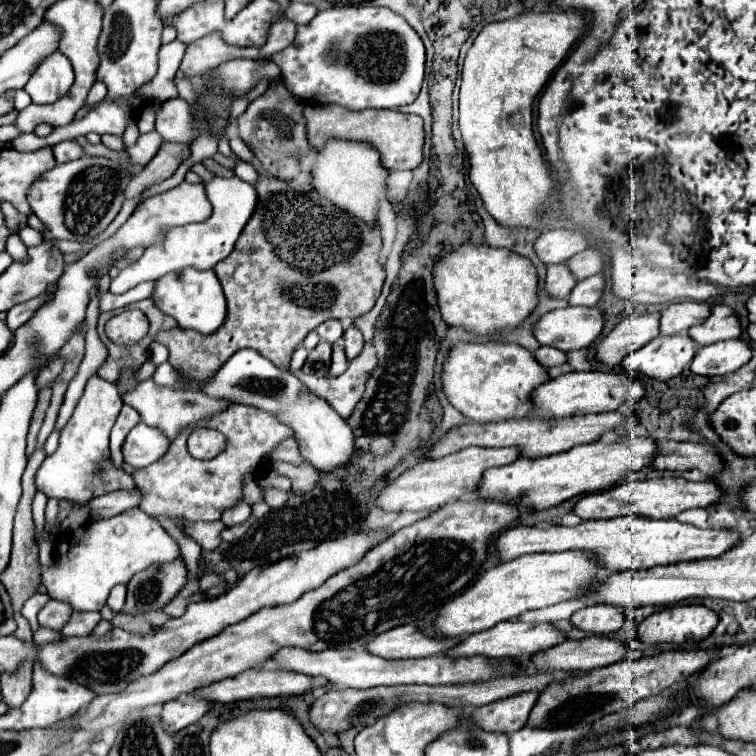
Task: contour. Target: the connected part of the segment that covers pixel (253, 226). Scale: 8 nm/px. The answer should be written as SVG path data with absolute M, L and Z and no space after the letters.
M263 175L255 183L255 189L259 193L259 203L253 217L239 235L233 253L213 269L227 297L227 321L221 331L209 337L185 329L163 331L157 335L157 341L171 353L171 365L181 371L181 379L189 385L209 383L221 363L241 349L255 349L275 367L285 371L289 369L289 359L295 347L309 331L317 329L317 325L327 319L357 319L359 315L371 311L381 293L385 271L377 263L381 251L379 227L367 227L359 219L345 215L345 211L337 211L337 207L313 191L309 175L295 181L279 181Z

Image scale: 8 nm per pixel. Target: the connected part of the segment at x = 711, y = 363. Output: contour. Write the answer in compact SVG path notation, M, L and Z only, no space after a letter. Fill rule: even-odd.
M729 339L725 343L699 347L689 369L705 377L723 377L741 369L751 357L753 351L743 339Z

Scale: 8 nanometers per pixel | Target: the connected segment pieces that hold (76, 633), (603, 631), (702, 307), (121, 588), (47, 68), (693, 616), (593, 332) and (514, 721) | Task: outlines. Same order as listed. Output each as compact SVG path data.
M73 613L61 633L65 637L85 637L97 627L99 621L101 621L101 613Z
M589 603L571 615L571 623L577 629L583 629L593 635L607 635L621 629L625 613L615 605L607 603Z
M699 301L671 303L661 311L661 335L675 335L689 331L689 327L705 323L709 315L711 315L709 303L699 303Z
M117 585L117 587L113 587L113 591L111 591L109 599L107 599L107 605L109 605L115 613L121 611L121 607L123 607L123 603L125 603L125 593L127 593L127 585Z
M53 51L47 55L23 87L33 103L55 103L61 95L69 91L73 85L73 67L71 61L65 59L61 51Z
M675 605L661 609L649 615L647 619L643 619L637 625L637 635L647 643L683 643L693 639L697 641L697 639L705 639L717 627L717 623L719 623L719 615L705 605Z
M565 307L545 313L535 325L535 337L543 343L563 343L549 345L561 351L587 349L603 331L603 315L597 307Z
M539 693L515 695L511 699L501 699L497 703L489 703L485 707L477 707L471 713L471 723L475 723L483 731L491 733L511 733L525 727L529 713L537 701Z

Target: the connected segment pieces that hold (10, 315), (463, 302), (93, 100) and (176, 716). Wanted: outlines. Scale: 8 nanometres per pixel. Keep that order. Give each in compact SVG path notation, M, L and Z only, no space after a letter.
M33 299L33 301L29 301L29 303L15 305L13 309L7 311L7 319L5 319L7 327L9 327L11 331L15 331L17 327L21 327L21 325L37 311L37 307L39 307L39 299Z
M463 245L435 263L435 287L441 317L447 325L463 327L473 335L495 335L505 329L517 329L537 307L539 303L539 277L537 269L529 259L521 259L521 255L513 255L509 251L497 251L495 247L487 245Z
M97 81L97 83L91 87L91 91L89 91L87 105L97 105L99 101L103 101L103 99L105 99L105 95L107 95L107 87L105 87L105 83Z
M187 695L187 697L165 703L163 711L161 711L161 721L167 731L177 733L177 731L185 729L187 725L197 723L209 709L211 709L209 699L199 699L199 697Z

